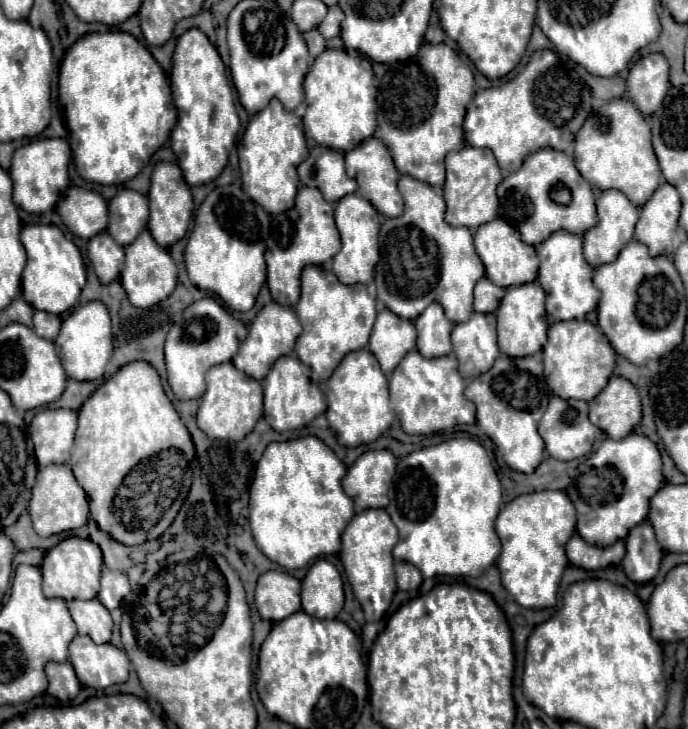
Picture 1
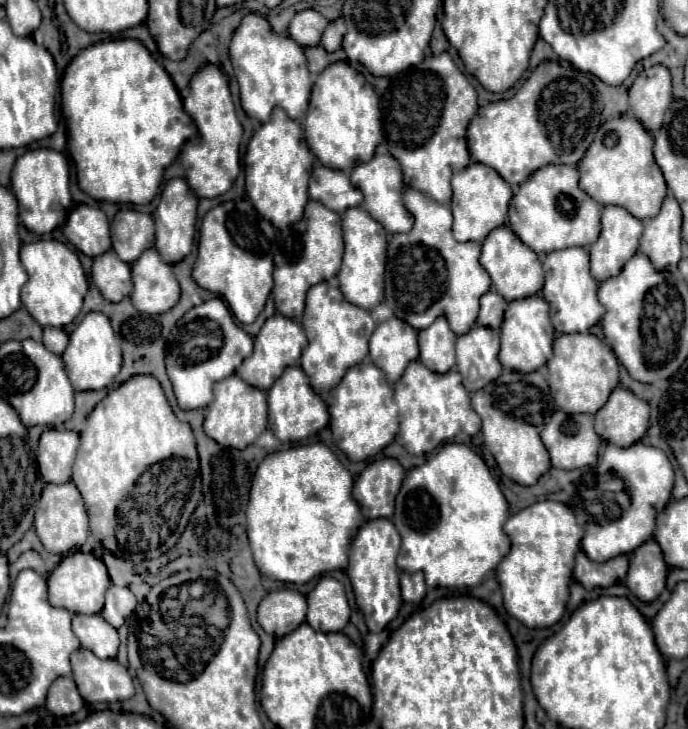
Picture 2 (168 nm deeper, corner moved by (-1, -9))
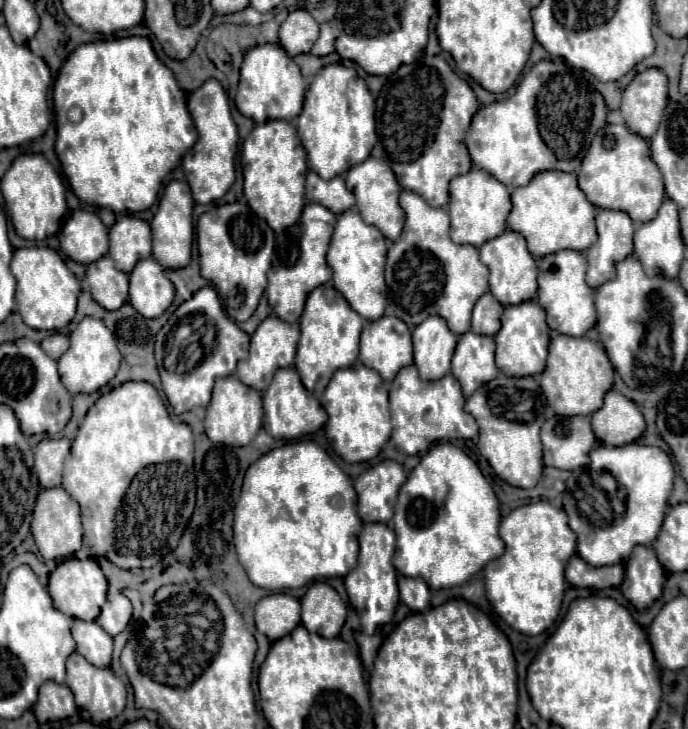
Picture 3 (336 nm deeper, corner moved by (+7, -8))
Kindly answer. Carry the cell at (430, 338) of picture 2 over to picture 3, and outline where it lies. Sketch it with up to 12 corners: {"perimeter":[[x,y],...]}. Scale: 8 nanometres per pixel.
{"perimeter":[[441,316],[413,328],[421,380],[449,374],[457,340]]}

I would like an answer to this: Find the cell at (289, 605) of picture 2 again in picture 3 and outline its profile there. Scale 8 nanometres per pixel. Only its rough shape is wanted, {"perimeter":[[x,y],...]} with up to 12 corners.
{"perimeter":[[289,594],[257,602],[255,624],[271,642],[299,622],[301,604]]}

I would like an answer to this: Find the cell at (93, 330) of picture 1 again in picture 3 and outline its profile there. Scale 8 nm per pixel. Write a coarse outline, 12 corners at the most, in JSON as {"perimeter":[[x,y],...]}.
{"perimeter":[[83,318],[59,358],[63,386],[91,394],[115,378],[113,332]]}

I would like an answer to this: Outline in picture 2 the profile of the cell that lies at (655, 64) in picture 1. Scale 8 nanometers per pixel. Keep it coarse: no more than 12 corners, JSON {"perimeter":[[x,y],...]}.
{"perimeter":[[643,69],[629,89],[633,115],[651,133],[671,101],[671,73]]}

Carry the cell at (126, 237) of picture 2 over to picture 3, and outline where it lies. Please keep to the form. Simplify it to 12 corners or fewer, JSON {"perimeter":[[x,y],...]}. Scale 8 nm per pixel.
{"perimeter":[[121,216],[109,228],[109,256],[129,274],[151,256],[149,224]]}

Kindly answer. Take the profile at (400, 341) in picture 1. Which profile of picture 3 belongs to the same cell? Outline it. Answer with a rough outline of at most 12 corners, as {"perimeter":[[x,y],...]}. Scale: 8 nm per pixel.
{"perimeter":[[367,322],[359,360],[391,382],[413,364],[409,326]]}

